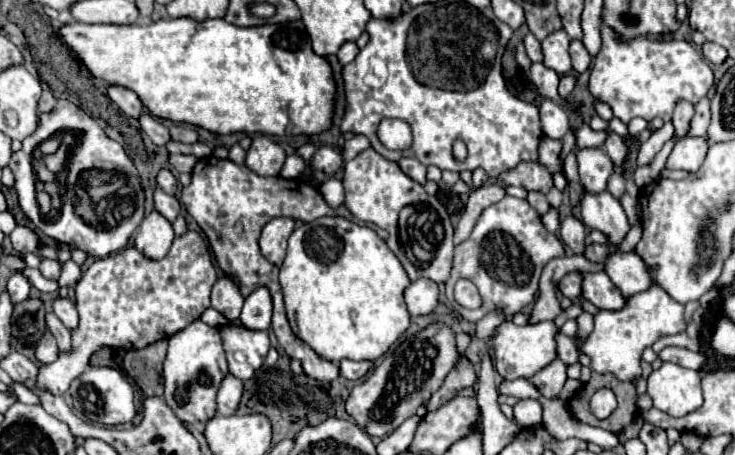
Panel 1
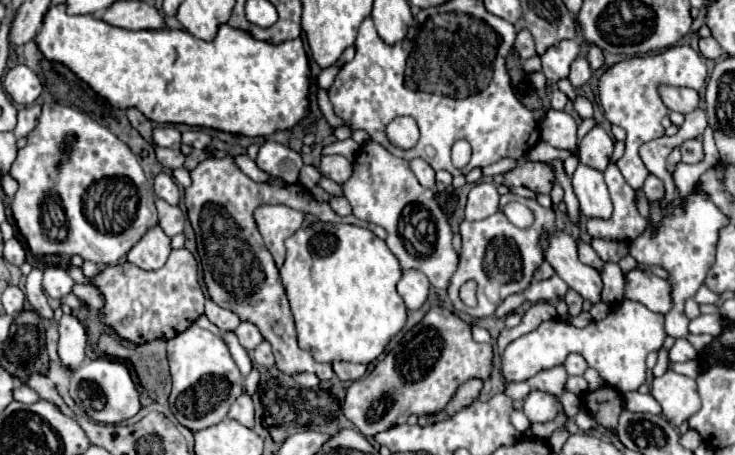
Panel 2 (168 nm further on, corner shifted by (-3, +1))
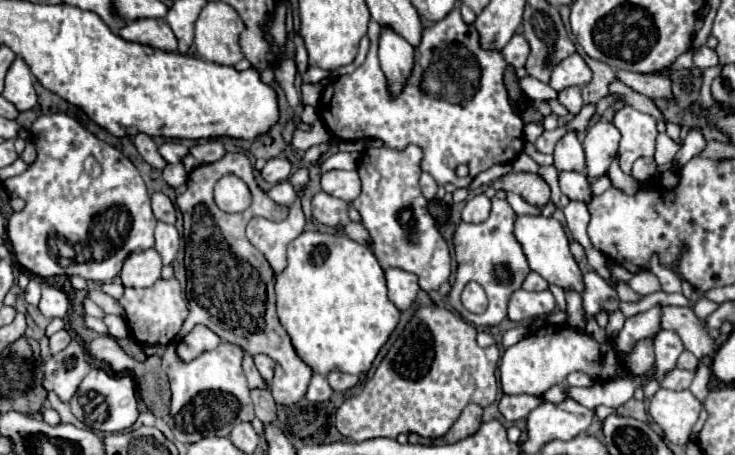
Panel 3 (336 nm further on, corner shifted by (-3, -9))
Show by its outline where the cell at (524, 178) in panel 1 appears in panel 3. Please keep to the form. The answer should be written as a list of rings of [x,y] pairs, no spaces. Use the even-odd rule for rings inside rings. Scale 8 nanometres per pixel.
[[[510,172],[500,178],[500,188],[506,192],[520,194],[528,204],[544,206],[550,200],[550,186],[542,176],[530,172]]]

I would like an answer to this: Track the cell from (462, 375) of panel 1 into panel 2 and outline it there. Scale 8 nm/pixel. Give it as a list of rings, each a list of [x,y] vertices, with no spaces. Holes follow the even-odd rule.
[[[474,378],[474,380],[466,382],[466,384],[462,384],[462,386],[458,388],[458,392],[454,394],[454,398],[450,400],[450,404],[446,406],[446,410],[440,412],[440,416],[442,416],[442,418],[450,418],[450,416],[454,416],[456,412],[460,412],[462,408],[470,406],[470,404],[478,398],[480,390],[482,390],[482,380],[476,380],[476,378]]]

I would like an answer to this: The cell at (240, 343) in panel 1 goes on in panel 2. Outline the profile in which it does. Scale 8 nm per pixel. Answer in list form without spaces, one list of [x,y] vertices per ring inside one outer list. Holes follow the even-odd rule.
[[[266,340],[252,352],[252,360],[258,366],[266,366],[266,368],[274,366],[274,354],[272,354],[272,348],[270,348],[270,344]]]

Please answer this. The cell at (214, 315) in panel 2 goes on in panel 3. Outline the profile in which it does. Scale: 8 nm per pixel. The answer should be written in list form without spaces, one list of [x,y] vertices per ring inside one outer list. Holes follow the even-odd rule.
[[[198,324],[190,334],[186,334],[180,344],[178,344],[178,356],[184,362],[194,360],[196,356],[200,356],[206,350],[214,350],[220,344],[220,336],[210,332],[210,328],[206,328],[204,324]]]

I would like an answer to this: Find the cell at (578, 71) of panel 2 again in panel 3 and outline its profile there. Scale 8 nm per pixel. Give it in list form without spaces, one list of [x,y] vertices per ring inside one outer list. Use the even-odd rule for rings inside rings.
[[[570,86],[570,88],[564,88],[562,92],[558,92],[558,102],[562,102],[570,110],[570,114],[578,114],[580,108],[584,106],[582,92],[578,86]]]

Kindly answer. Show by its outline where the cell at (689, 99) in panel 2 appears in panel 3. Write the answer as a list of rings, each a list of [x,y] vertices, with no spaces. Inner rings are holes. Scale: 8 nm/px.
[[[618,72],[616,74],[624,84],[628,84],[632,90],[646,94],[654,100],[674,100],[672,88],[670,88],[670,78],[656,76],[656,74],[636,74],[636,72]]]

